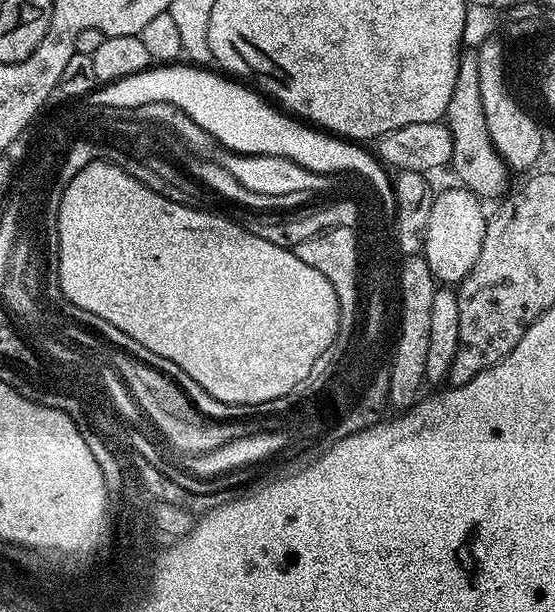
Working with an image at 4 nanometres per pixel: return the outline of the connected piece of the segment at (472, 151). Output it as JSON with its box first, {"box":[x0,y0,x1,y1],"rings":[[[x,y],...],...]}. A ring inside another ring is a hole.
{"box":[446,55,509,201],"rings":[[[475,55],[460,57],[458,82],[454,82],[454,94],[450,94],[450,106],[446,113],[446,123],[452,135],[452,158],[450,169],[459,183],[469,188],[481,201],[495,201],[509,191],[508,164],[498,154],[490,134],[486,130],[486,114],[482,110],[482,82],[478,78],[478,62]]]}

